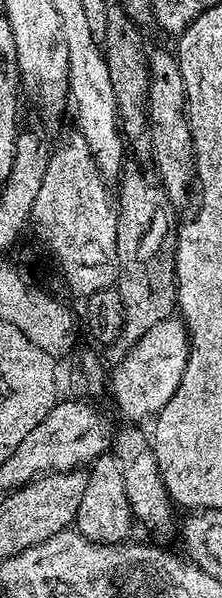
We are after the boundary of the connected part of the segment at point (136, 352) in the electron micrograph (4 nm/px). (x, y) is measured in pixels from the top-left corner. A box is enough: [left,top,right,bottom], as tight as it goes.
[110,315,188,422]

